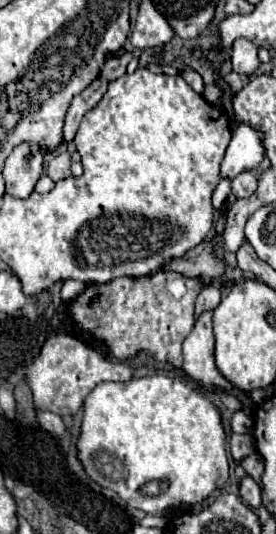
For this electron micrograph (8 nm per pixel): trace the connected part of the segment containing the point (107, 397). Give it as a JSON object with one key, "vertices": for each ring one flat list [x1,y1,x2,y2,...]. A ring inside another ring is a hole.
{"vertices":[[166,375,136,377,126,383,98,383,84,399,76,449,78,459,92,481,116,491,128,505,144,513,200,503,228,479,226,435,218,409,186,381],[150,483,156,483,154,491,148,487]]}

